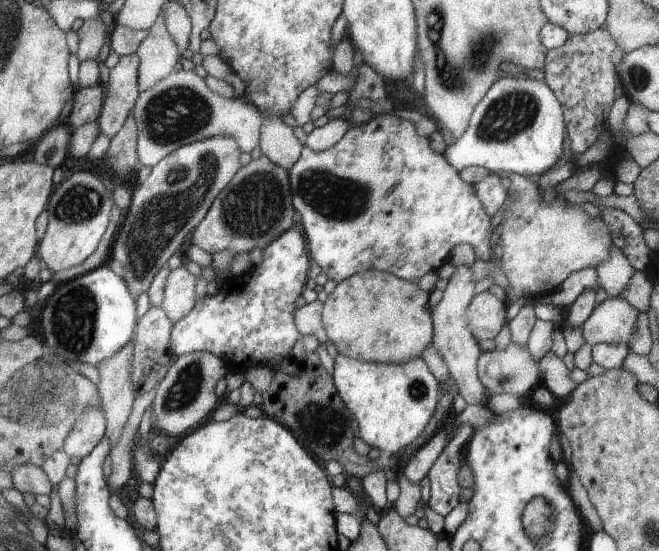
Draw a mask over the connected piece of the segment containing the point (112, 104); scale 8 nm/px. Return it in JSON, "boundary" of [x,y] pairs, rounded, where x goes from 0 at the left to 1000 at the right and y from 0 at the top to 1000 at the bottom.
{"boundary":[[[200,96],[182,103],[179,116],[165,127],[165,147],[159,158],[159,180],[149,221],[153,241],[167,254],[185,232],[214,169],[208,158],[209,122],[211,102]]]}

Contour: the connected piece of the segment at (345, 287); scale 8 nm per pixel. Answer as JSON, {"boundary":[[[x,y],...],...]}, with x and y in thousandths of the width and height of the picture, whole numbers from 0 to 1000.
{"boundary":[[[558,488],[511,514],[490,552],[496,612],[516,642],[569,659],[612,659],[637,646],[656,617],[649,532],[599,497]]]}

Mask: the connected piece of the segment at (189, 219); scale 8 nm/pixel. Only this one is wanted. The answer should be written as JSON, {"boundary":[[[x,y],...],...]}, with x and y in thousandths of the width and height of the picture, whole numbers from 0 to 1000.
{"boundary":[[[326,243],[263,272],[229,305],[225,323],[211,332],[199,359],[197,374],[191,381],[191,396],[184,417],[178,421],[167,465],[167,470],[179,472],[188,483],[190,510],[199,532],[208,534],[208,541],[215,530],[225,526],[234,501],[253,479],[259,465],[270,459],[285,421],[291,421],[302,410],[328,354],[367,305],[363,289],[367,276],[355,249]]]}

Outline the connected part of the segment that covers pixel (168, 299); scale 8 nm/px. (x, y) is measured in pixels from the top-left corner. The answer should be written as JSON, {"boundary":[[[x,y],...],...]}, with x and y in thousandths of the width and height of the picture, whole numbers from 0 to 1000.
{"boundary":[[[279,481],[258,492],[250,512],[244,559],[252,564],[263,586],[282,577],[284,570],[296,559],[294,552],[300,552],[294,515],[297,505],[279,486]]]}

